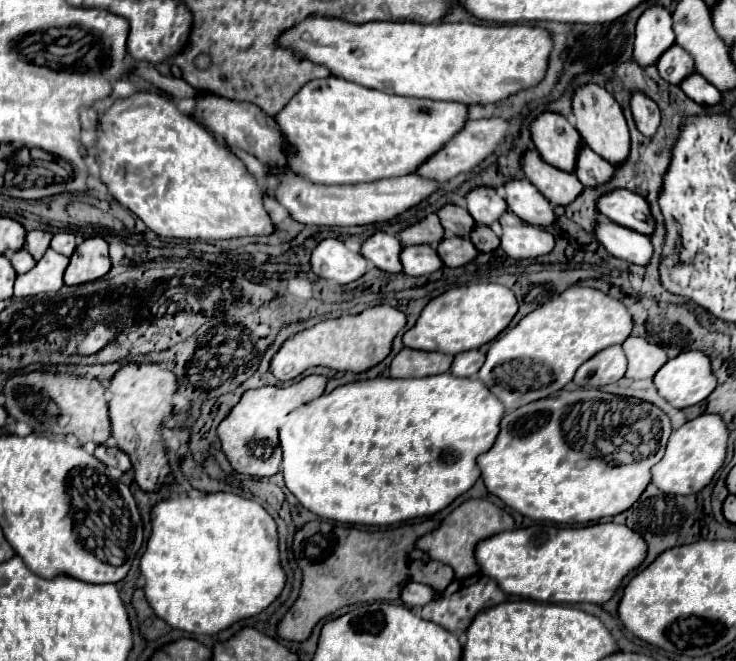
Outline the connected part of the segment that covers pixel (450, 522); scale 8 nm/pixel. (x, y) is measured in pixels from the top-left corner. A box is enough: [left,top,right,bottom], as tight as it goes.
[417,499,515,579]

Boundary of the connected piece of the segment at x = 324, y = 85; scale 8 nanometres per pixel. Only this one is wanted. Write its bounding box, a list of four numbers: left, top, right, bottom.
[275,77,469,185]

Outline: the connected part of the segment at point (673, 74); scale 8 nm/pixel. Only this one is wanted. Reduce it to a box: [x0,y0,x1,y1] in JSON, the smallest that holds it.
[657,45,695,85]

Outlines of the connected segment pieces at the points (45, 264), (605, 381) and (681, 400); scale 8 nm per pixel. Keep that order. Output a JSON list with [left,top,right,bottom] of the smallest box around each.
[[13,249,69,297],[573,345,627,387],[653,351,717,409]]

